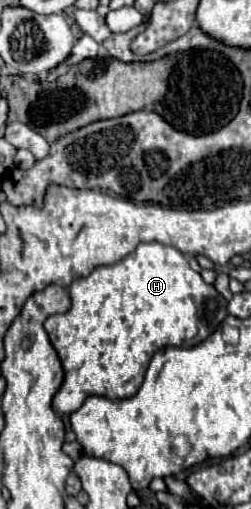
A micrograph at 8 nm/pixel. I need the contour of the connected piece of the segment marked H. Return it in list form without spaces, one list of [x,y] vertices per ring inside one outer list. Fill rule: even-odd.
[[[160,242],[140,244],[132,254],[112,266],[100,266],[90,276],[78,278],[68,288],[72,298],[72,308],[66,314],[50,316],[44,328],[50,336],[52,346],[64,368],[64,384],[52,400],[58,414],[76,412],[82,402],[92,396],[106,396],[110,400],[124,400],[138,392],[150,358],[164,346],[194,346],[214,328],[222,324],[228,316],[226,300],[216,292],[212,284],[206,284],[198,272],[188,266],[186,256],[174,246],[164,246]]]

